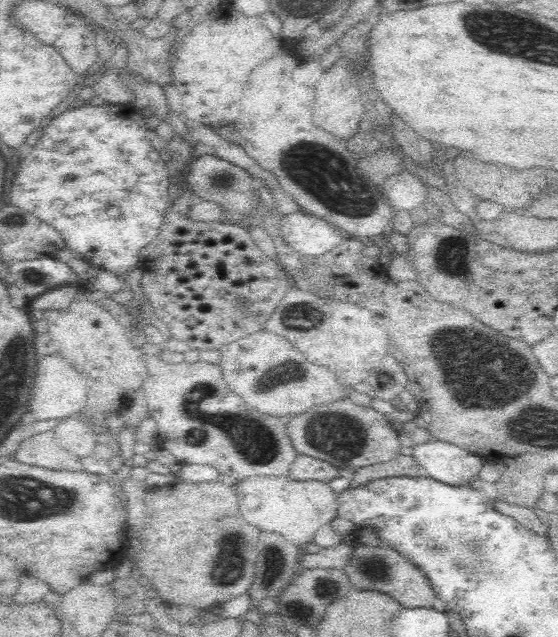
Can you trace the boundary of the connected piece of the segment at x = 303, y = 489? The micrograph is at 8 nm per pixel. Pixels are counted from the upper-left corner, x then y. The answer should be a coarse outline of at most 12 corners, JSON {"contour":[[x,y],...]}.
{"contour":[[253,476],[243,518],[302,547],[338,516],[327,482]]}

